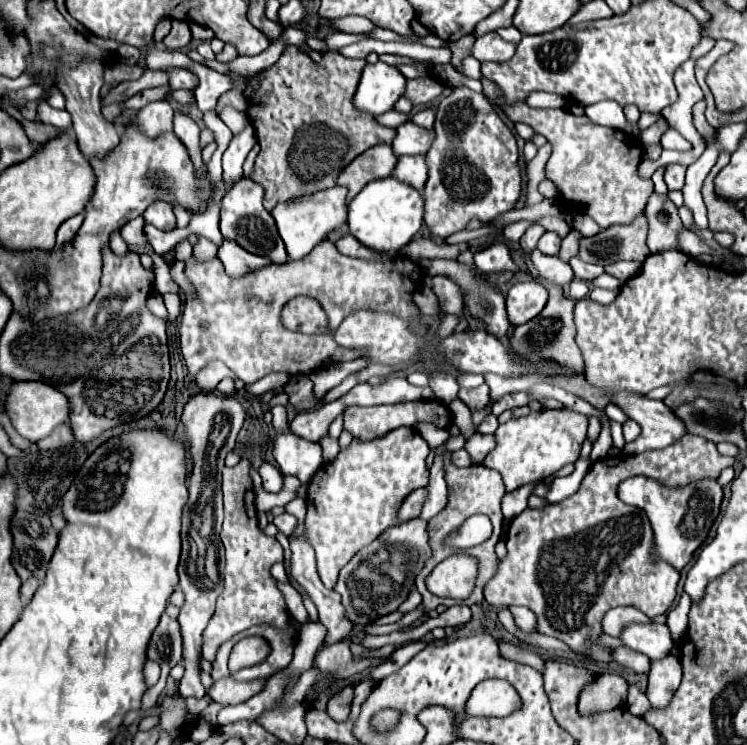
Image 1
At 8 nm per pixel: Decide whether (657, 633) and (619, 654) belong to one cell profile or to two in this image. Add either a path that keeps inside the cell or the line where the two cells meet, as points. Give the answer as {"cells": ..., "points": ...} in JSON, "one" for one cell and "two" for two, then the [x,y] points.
{"cells":"two","points":[[624,645],[636,652],[645,654],[651,661]]}

